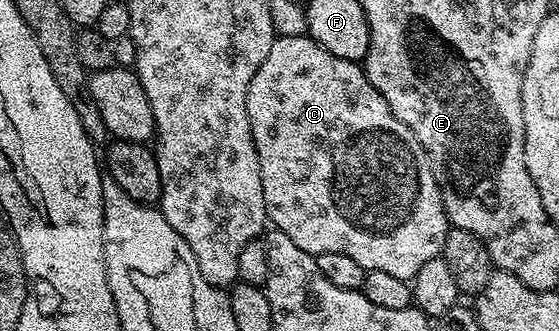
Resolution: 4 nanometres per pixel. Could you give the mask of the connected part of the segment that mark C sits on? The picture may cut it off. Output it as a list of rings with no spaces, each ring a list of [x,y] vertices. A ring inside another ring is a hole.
[[[309,35],[275,38],[272,42],[272,50],[268,50],[268,58],[260,62],[260,70],[256,70],[248,86],[248,122],[252,126],[252,138],[260,162],[260,186],[264,190],[267,221],[277,231],[288,234],[288,238],[292,238],[292,242],[296,242],[300,250],[310,253],[313,257],[325,252],[348,254],[348,258],[360,262],[360,266],[364,266],[367,272],[384,270],[395,278],[408,281],[413,281],[414,275],[418,273],[420,266],[424,266],[424,262],[432,262],[441,257],[444,238],[452,225],[446,219],[442,191],[438,188],[436,178],[432,174],[428,154],[424,146],[420,146],[416,134],[412,134],[412,130],[408,130],[408,126],[404,126],[404,122],[400,122],[400,118],[392,114],[388,102],[384,102],[380,90],[372,86],[361,63],[336,58],[336,54],[328,54],[328,50],[324,50],[324,46],[311,40]]]

